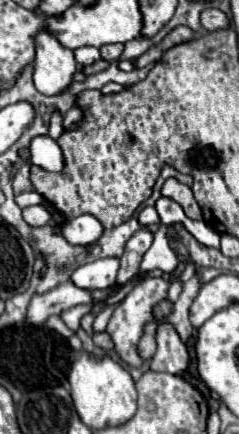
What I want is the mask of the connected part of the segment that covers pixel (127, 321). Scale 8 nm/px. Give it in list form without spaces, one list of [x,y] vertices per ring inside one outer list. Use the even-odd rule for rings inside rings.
[[[146,278],[114,310],[114,314],[112,314],[110,322],[108,322],[106,332],[112,336],[112,340],[116,344],[116,350],[118,350],[120,358],[126,364],[130,364],[130,366],[140,366],[142,364],[142,358],[136,352],[136,344],[138,344],[138,340],[140,340],[142,332],[144,332],[146,322],[152,320],[152,306],[158,304],[160,300],[164,300],[166,298],[166,292],[168,292],[168,282],[166,280],[162,280],[162,278]]]

